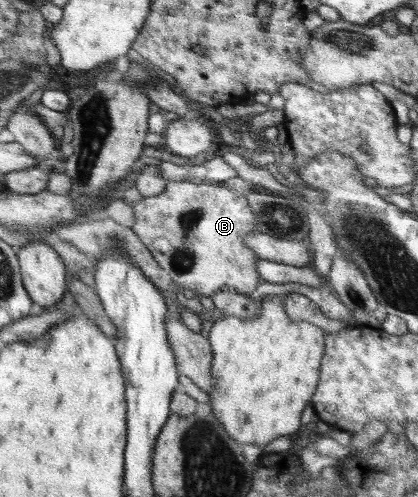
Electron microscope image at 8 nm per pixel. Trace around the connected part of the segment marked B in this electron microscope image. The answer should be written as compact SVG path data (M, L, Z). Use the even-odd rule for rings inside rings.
M187 178L180 182L167 181L166 190L151 197L142 197L134 203L134 224L131 230L151 252L154 260L170 275L170 278L185 288L191 296L212 296L223 288L233 288L240 293L252 293L264 280L257 271L257 254L248 248L243 238L254 234L254 213L247 198L224 187L223 182L194 182Z

